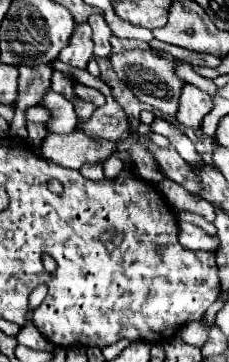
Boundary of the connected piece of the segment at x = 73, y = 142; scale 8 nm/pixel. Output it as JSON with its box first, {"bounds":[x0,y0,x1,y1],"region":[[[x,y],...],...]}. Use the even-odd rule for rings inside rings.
{"bounds":[39,127,115,169],"region":[[[77,127],[69,135],[55,135],[55,133],[47,135],[39,147],[39,153],[61,167],[79,169],[85,161],[87,163],[105,161],[111,153],[115,153],[115,145],[107,141],[97,143]]]}

